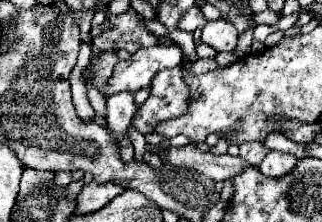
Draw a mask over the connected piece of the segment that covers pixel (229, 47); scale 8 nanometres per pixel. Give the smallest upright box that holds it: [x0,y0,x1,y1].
[202,19,238,51]

